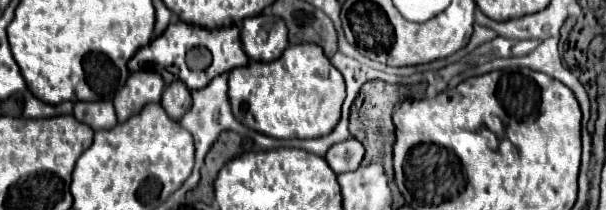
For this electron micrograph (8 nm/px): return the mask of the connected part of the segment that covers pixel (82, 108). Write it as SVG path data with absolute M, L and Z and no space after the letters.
M77 102L73 116L93 130L107 130L117 124L115 108L111 102Z

